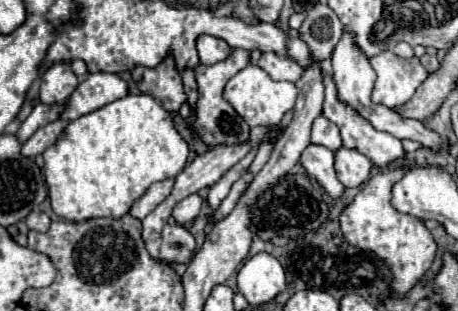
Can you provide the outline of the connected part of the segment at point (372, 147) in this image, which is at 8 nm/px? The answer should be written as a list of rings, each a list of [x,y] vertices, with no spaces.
[[[323,75],[323,83],[325,83],[325,103],[323,103],[323,115],[335,123],[341,131],[341,137],[343,137],[343,145],[349,147],[349,149],[355,149],[359,153],[363,153],[367,159],[371,159],[371,163],[379,169],[385,169],[389,167],[391,163],[399,161],[399,159],[405,159],[405,149],[401,145],[401,141],[389,133],[383,133],[383,131],[377,131],[369,125],[369,121],[365,121],[363,117],[357,117],[357,113],[353,113],[353,109],[349,109],[347,105],[343,105],[339,99],[337,99],[337,89],[335,89],[335,83],[329,75]]]

